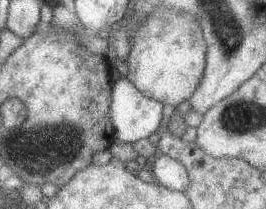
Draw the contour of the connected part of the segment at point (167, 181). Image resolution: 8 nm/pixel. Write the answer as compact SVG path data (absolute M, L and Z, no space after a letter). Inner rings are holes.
M157 153L148 166L155 181L174 191L189 190L189 172L185 165L163 153Z

